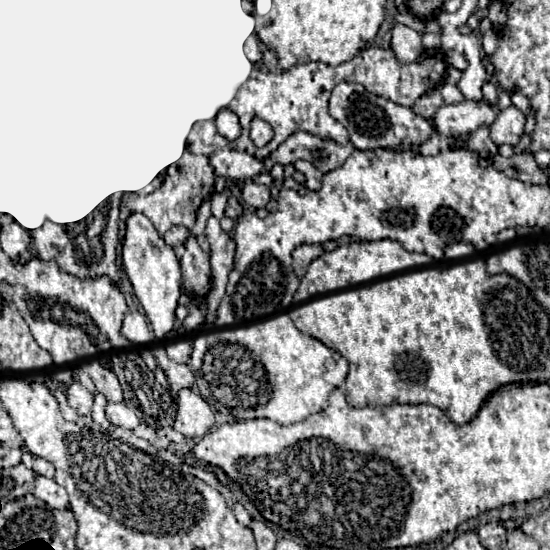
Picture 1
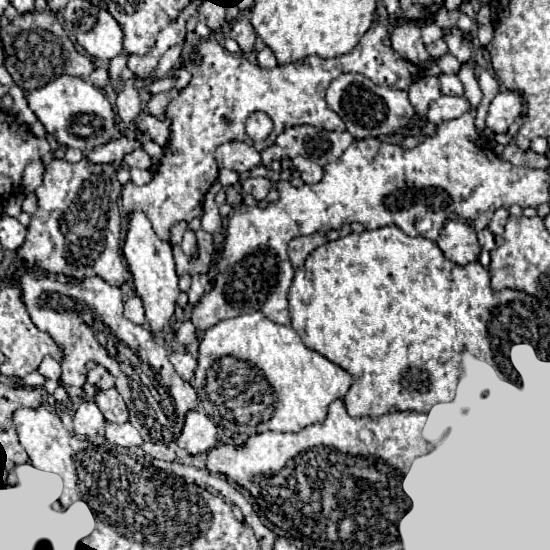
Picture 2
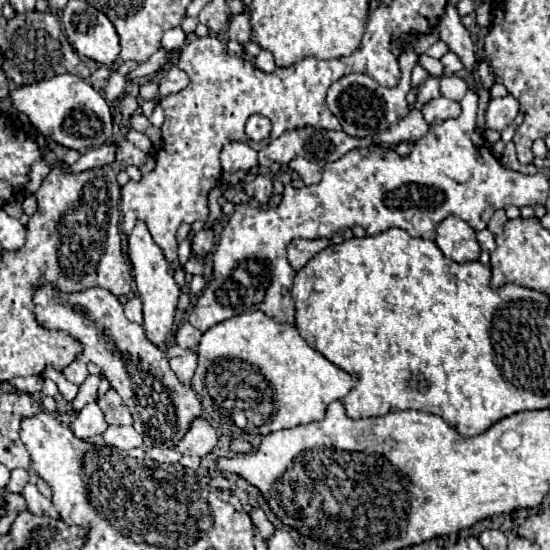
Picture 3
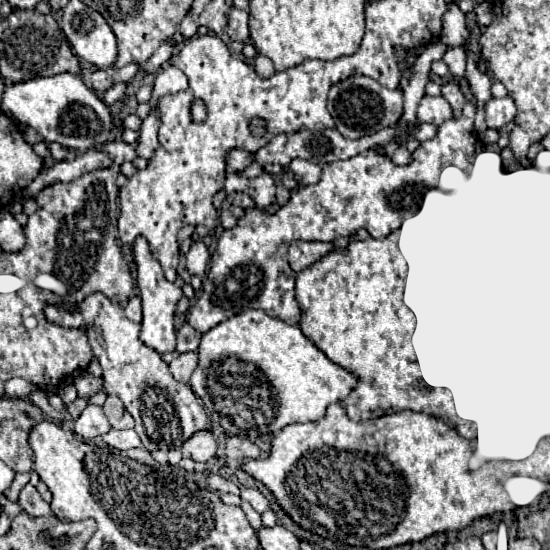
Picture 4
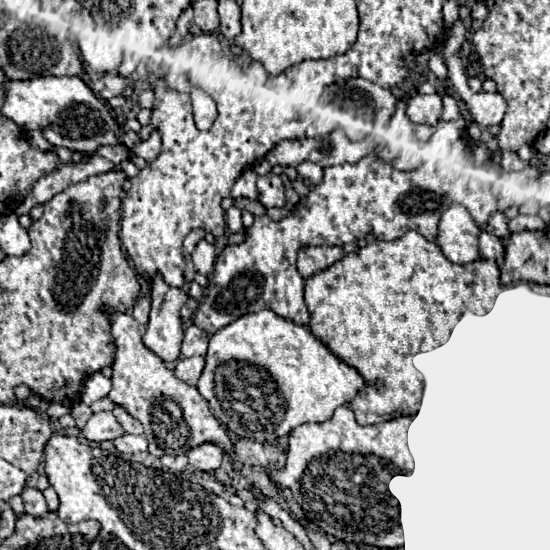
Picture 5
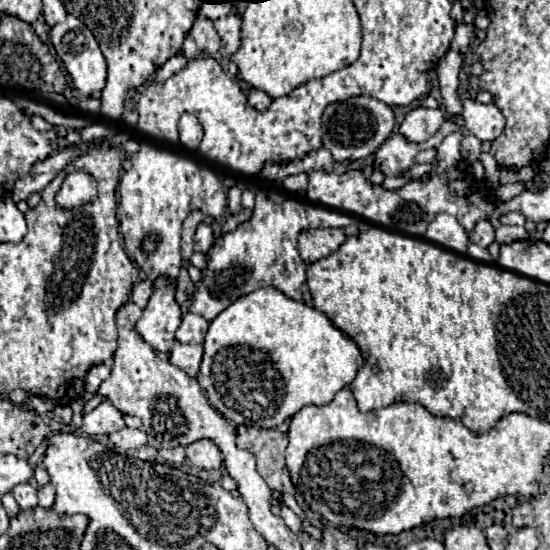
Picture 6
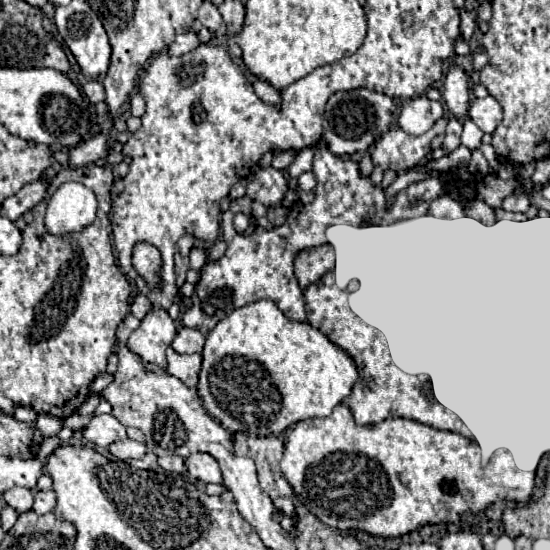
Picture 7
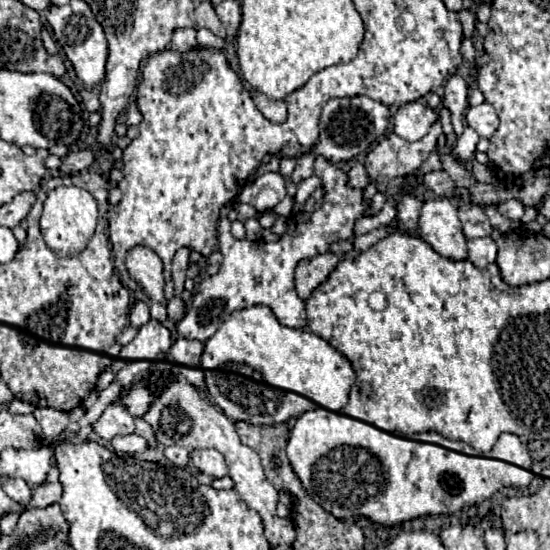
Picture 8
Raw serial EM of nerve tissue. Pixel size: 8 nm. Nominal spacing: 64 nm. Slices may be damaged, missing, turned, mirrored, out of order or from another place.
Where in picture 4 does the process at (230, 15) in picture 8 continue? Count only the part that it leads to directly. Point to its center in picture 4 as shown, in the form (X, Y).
(239, 21)

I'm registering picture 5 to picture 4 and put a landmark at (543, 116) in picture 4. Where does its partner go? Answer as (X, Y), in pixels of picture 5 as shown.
(537, 114)

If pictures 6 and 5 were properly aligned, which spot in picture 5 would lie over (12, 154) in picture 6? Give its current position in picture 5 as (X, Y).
(13, 172)

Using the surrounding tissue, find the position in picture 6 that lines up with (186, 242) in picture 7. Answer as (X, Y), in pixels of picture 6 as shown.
(192, 223)

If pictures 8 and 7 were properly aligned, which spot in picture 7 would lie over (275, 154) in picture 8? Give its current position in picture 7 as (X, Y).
(277, 148)

